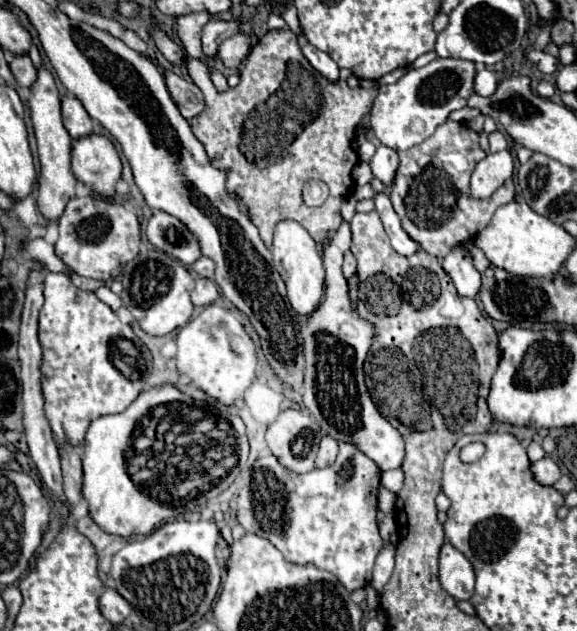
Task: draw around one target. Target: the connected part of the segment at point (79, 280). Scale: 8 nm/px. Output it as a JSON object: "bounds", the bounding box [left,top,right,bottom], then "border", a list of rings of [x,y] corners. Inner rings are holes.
{"bounds":[67,269,103,291],"border":[[[67,269],[67,275],[69,275],[69,279],[71,279],[71,283],[73,283],[75,287],[79,287],[79,289],[85,289],[85,291],[95,291],[97,287],[101,287],[101,285],[103,285],[103,281],[97,281],[97,279],[87,279],[87,277],[81,277],[81,275],[73,273],[71,269]]]}

